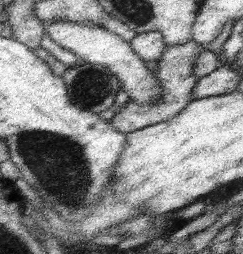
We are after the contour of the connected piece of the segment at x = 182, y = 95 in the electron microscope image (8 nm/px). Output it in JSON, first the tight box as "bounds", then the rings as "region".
{"bounds":[110,40,208,133],"region":[[[192,40],[185,45],[177,45],[177,47],[166,47],[161,59],[157,62],[155,69],[156,76],[161,81],[161,87],[164,88],[164,94],[161,95],[159,101],[155,103],[147,103],[147,105],[139,105],[137,101],[129,101],[123,107],[116,106],[115,116],[110,120],[110,123],[119,129],[121,133],[131,133],[144,127],[155,125],[167,121],[181,113],[191,101],[193,101],[194,87],[199,79],[193,74],[195,69],[195,57],[199,55],[199,50],[207,50],[208,47],[201,46]]]}

